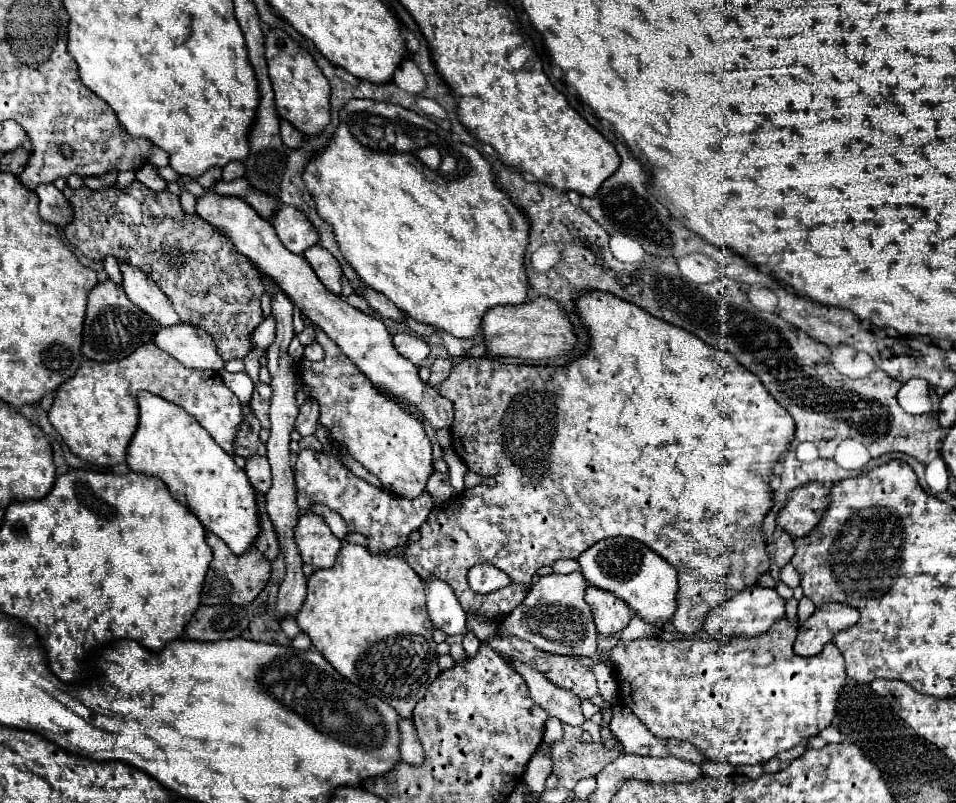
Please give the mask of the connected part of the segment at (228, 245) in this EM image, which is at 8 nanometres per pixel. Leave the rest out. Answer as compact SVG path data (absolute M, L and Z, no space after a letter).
M82 186L78 190L64 188L66 198L74 206L74 222L64 228L64 236L70 240L70 244L76 246L84 256L96 262L104 262L106 256L114 256L118 262L126 262L130 266L140 268L146 272L162 290L170 296L174 310L178 312L180 320L184 324L192 324L198 328L204 328L216 344L216 350L222 358L234 360L244 358L250 350L250 334L252 330L264 320L264 314L260 310L260 298L264 294L262 280L258 280L258 270L254 264L242 256L234 244L212 224L204 222L200 216L188 216L180 208L180 198L176 194L170 194L168 190L156 194L148 190L148 194L142 198L144 204L144 220L142 222L128 222L126 216L118 212L116 200L120 198L120 192L116 188L110 190L90 190L88 186Z

